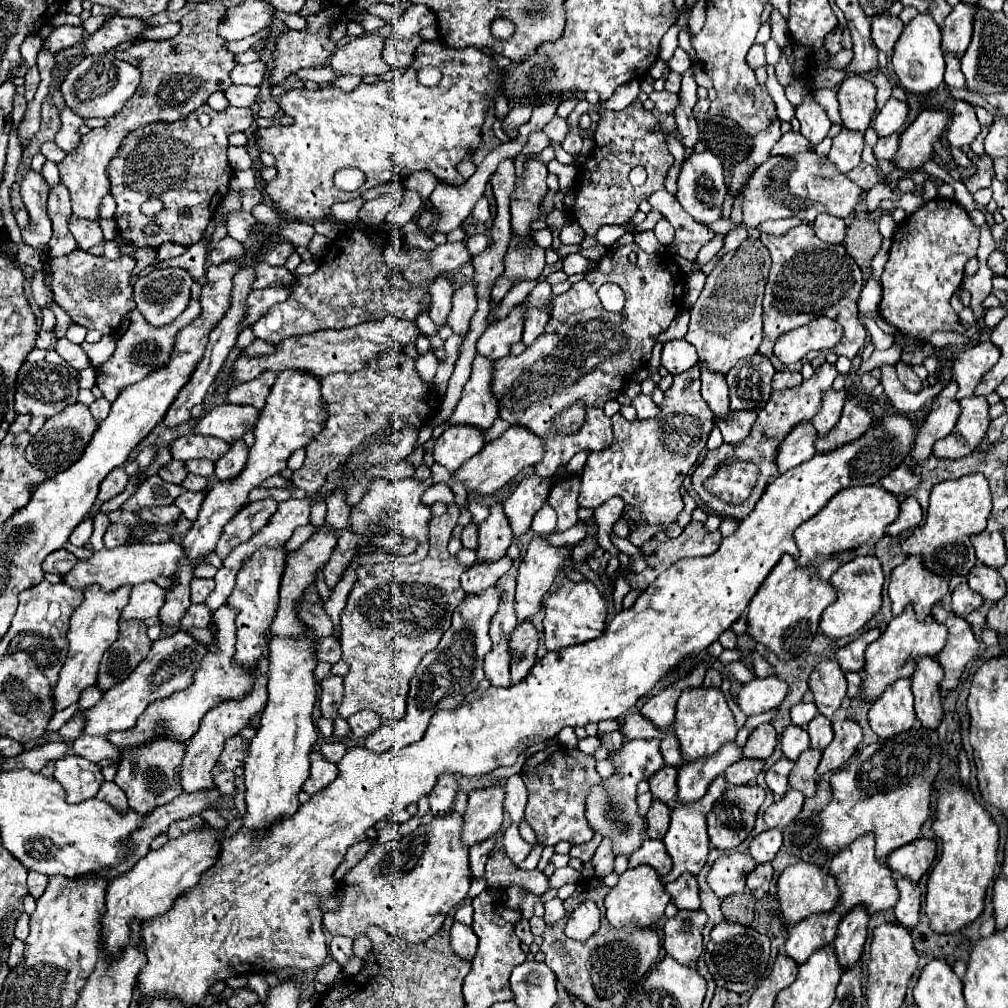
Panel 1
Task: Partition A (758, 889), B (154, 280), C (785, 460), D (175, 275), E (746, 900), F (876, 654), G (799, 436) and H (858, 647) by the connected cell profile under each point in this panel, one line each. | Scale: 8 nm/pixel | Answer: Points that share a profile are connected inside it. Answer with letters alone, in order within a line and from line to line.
A
B D
C G
E
F
H

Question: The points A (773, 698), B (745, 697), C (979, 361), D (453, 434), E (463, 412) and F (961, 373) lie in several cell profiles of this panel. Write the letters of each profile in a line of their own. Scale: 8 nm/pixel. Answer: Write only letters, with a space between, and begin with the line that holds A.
A B
C F
D
E

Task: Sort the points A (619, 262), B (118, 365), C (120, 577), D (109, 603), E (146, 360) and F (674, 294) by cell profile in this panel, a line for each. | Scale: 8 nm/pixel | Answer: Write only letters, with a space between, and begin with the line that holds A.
A F
B E
C
D

